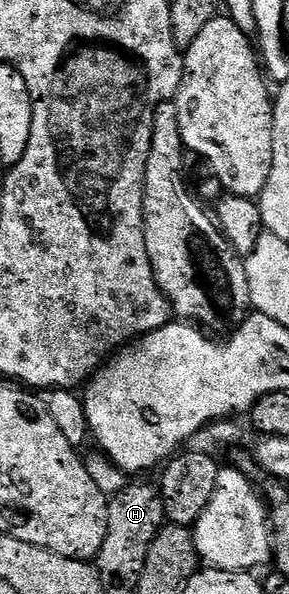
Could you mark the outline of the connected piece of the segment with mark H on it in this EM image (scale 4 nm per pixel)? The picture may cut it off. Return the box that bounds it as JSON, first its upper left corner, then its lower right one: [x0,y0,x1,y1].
[97,484,164,578]

